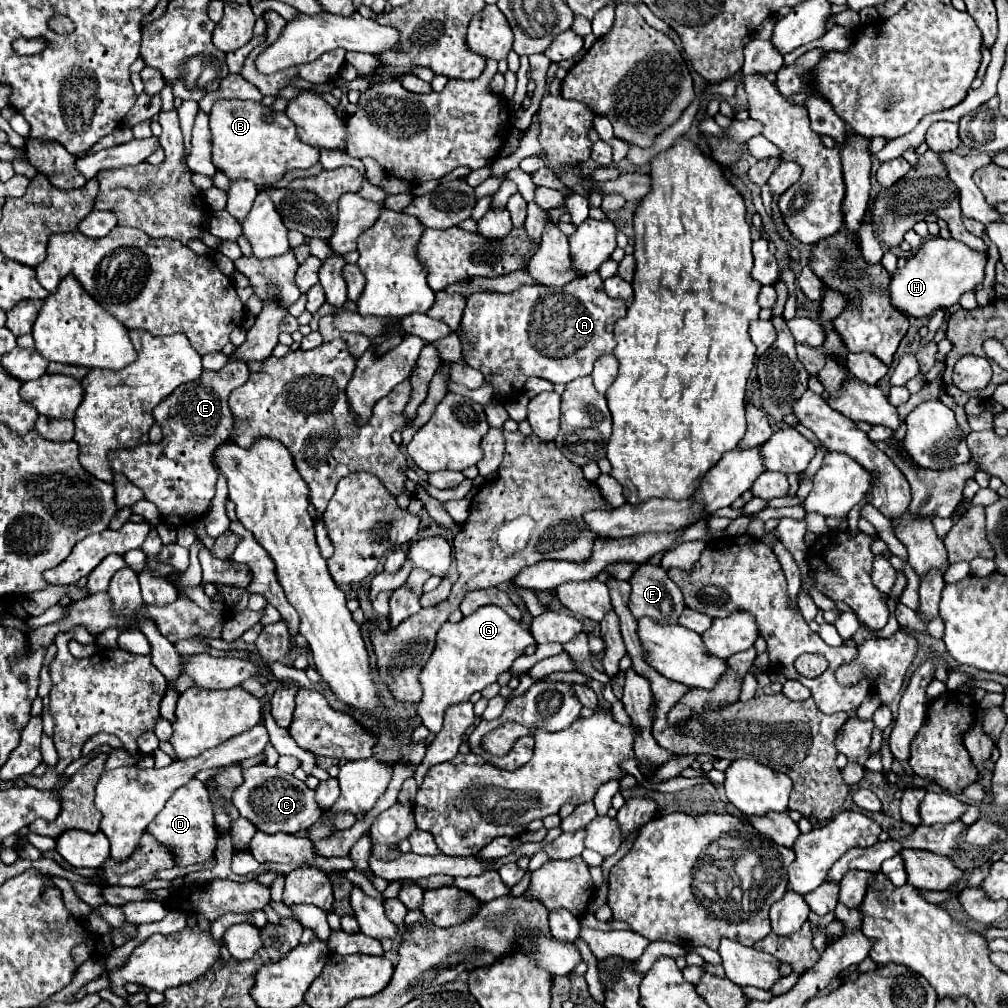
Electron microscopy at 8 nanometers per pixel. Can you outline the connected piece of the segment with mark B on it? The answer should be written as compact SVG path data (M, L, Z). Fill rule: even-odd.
M218 100L210 110L210 144L212 144L212 164L224 172L232 182L234 180L252 180L254 184L274 184L288 170L310 168L318 162L318 148L300 142L292 120L284 112L276 112L270 106L254 100Z

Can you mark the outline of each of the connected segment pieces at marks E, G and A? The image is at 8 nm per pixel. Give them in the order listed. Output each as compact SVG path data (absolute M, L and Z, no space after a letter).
M228 362L222 370L204 370L196 382L184 382L178 386L160 406L154 410L154 420L160 426L164 438L160 444L140 444L134 448L116 450L110 456L114 472L122 472L134 486L144 490L146 500L154 502L160 516L166 522L194 522L202 518L210 500L216 494L218 472L212 462L214 450L232 436L234 418L228 408L228 396L250 372L244 362Z
M482 606L474 614L464 616L458 624L446 622L438 630L436 648L428 664L420 672L424 696L418 704L418 716L422 718L422 724L432 734L438 734L442 730L444 710L450 704L464 702L474 692L480 692L488 684L496 682L496 678L510 670L512 662L530 645L536 645L532 634L498 606Z
M598 270L556 290L522 286L510 294L472 294L460 324L472 350L462 352L462 360L478 368L484 374L484 384L490 384L502 400L510 401L532 376L552 384L568 384L592 374L594 360L614 350L614 324L624 314L626 302L608 298Z

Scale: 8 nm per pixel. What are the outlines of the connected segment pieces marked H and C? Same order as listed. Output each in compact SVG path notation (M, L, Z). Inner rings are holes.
M930 238L924 242L924 246L906 262L902 270L896 270L892 274L890 282L890 298L896 308L900 308L908 316L928 316L934 310L940 310L944 306L952 306L960 300L964 292L976 290L978 284L984 280L984 266L986 266L988 254L972 250L964 242L958 242L954 238Z
M260 764L242 770L242 776L244 782L232 794L232 804L240 810L240 816L256 824L258 830L266 834L276 834L276 832L296 834L298 830L310 828L322 816L314 800L314 790L310 790L304 782L300 782L292 774L286 774L276 766Z

